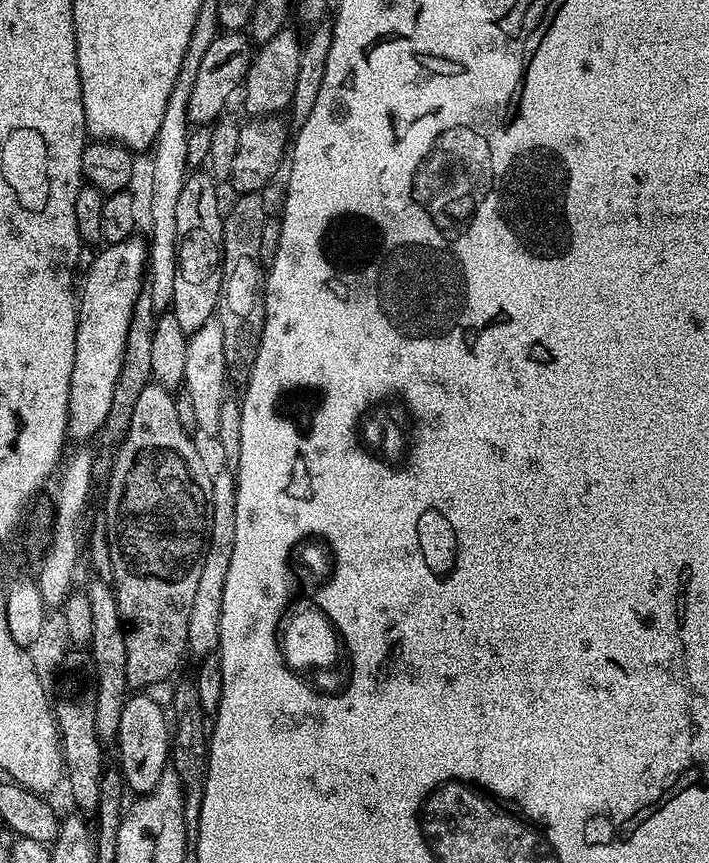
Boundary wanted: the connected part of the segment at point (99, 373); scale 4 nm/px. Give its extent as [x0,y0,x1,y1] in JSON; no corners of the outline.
[68,238,148,442]

